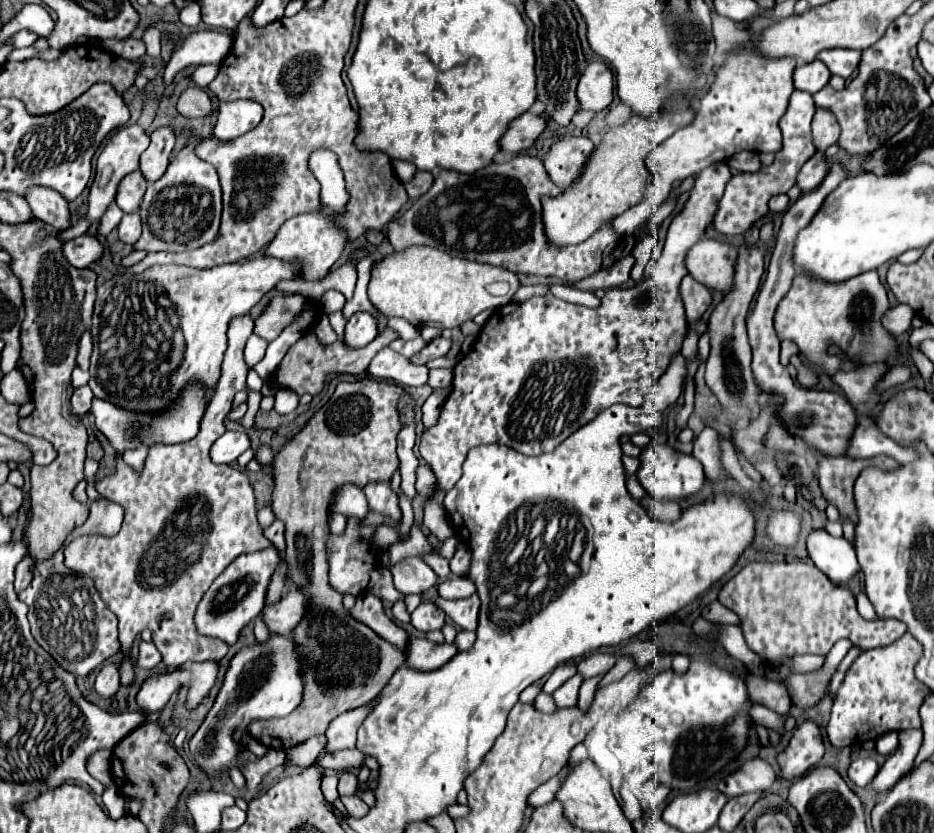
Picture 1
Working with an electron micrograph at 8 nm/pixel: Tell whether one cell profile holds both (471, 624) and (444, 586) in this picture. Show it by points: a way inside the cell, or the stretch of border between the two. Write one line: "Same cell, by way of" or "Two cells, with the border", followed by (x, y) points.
Two cells, with the border (440, 597), (445, 598), (446, 600), (459, 600), (469, 598), (470, 596), (473, 596), (477, 593)

